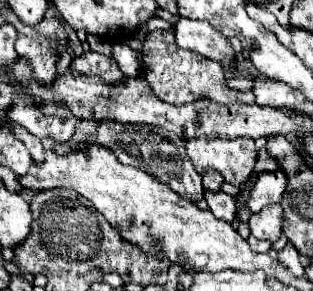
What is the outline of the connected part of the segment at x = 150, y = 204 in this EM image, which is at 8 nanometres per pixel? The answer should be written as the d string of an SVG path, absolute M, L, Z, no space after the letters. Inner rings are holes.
M99 143L67 155L47 151L45 161L39 165L33 163L29 173L17 177L17 181L27 191L65 187L81 193L115 229L119 229L121 235L125 235L125 241L137 245L145 253L157 257L165 255L171 263L179 263L185 269L217 273L227 267L243 271L261 267L267 273L275 273L277 261L267 253L253 253L249 243L241 239L227 221L215 219L211 211L201 211L189 199L181 199L169 185L153 179L149 173L119 163L113 151Z

